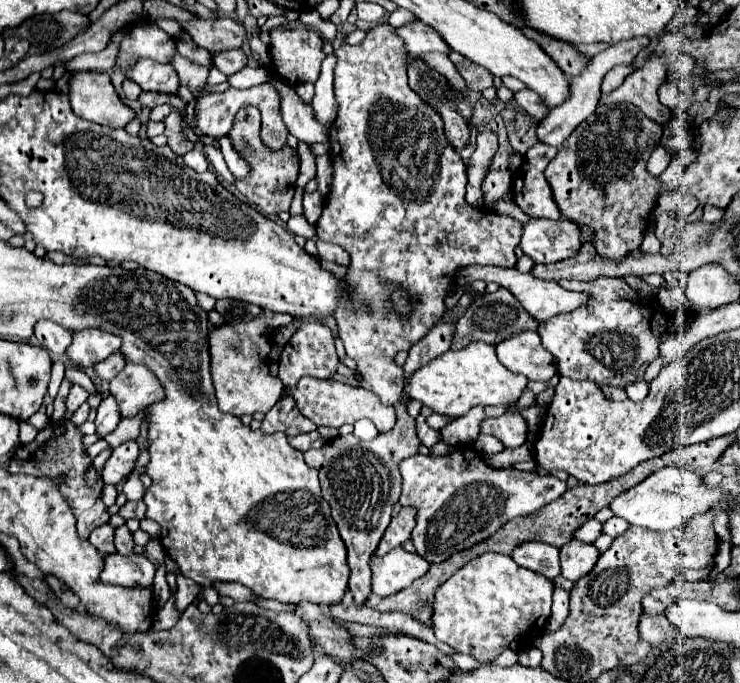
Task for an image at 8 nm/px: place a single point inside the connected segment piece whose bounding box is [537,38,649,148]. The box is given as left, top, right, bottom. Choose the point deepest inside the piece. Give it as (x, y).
(582, 101)

